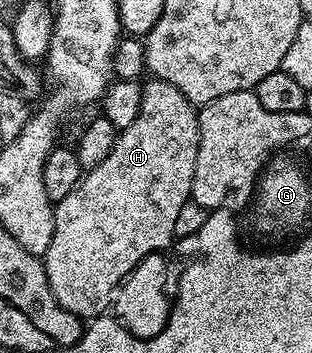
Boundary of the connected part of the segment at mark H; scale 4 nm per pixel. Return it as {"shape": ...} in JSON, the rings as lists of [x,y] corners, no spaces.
{"shape":[[[145,80],[138,119],[134,119],[130,127],[117,132],[114,151],[106,155],[105,161],[87,170],[66,199],[55,202],[54,239],[50,239],[50,247],[42,260],[54,299],[58,299],[62,308],[81,319],[107,314],[117,287],[130,276],[134,267],[138,267],[138,263],[142,263],[142,259],[151,253],[164,253],[171,241],[173,244],[178,211],[182,211],[182,203],[189,201],[192,196],[199,138],[197,106],[190,104],[178,87],[165,81]]]}

